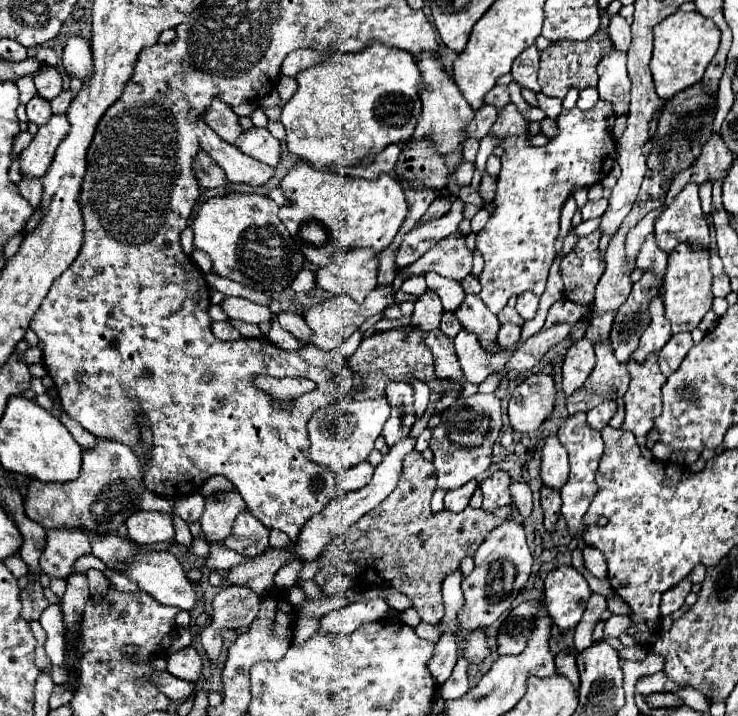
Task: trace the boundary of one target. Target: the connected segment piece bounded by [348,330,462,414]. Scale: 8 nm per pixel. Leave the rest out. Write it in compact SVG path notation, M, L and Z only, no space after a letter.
M400 330L370 334L362 340L358 350L348 358L348 366L350 366L352 372L356 372L362 378L362 384L364 384L364 390L354 388L350 392L350 398L354 398L354 400L386 396L386 384L388 382L406 382L406 384L410 384L412 380L420 380L420 382L426 382L430 386L430 390L440 392L442 398L438 400L436 410L434 410L436 414L440 414L442 410L452 406L452 402L462 392L462 384L458 384L458 382L442 384L442 380L434 374L432 350L426 348L424 332L420 332L420 330L412 330L410 334L402 334Z

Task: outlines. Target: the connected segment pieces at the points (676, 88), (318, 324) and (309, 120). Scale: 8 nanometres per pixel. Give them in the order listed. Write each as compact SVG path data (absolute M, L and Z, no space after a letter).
M682 12L668 16L654 30L654 52L650 60L650 70L654 76L656 92L662 100L670 100L674 94L694 86L702 80L710 60L714 58L720 44L720 30L700 12Z
M374 288L372 294L368 294L366 302L362 302L362 304L354 302L348 296L340 296L340 294L338 296L328 296L326 300L314 304L312 308L308 308L304 312L304 320L306 320L306 324L312 330L310 344L314 344L320 350L338 348L342 340L346 340L352 332L356 332L366 322L366 318L370 318L370 316L374 316L378 312L384 312L392 300L394 300L394 296L388 294L388 288Z
M374 40L360 52L326 56L320 64L298 72L296 82L298 90L282 108L280 122L286 128L288 150L316 168L324 168L330 164L356 164L368 154L376 154L390 144L408 140L414 134L422 106L418 98L420 72L412 54L408 54L406 50L392 48Z

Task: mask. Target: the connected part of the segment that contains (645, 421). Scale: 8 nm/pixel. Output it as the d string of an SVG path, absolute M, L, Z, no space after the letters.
M648 354L646 362L644 364L638 364L638 362L628 362L626 364L632 380L630 380L630 388L624 396L624 410L626 410L626 418L624 418L624 424L622 424L622 430L628 430L636 436L636 442L638 442L642 455L649 460L656 460L652 451L646 449L646 436L648 432L654 428L654 420L660 416L662 412L662 396L660 396L660 388L662 384L666 382L666 376L658 370L658 356L656 354Z

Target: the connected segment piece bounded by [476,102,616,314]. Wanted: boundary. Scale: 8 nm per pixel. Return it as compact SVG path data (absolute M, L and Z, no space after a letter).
M512 102L498 114L490 136L498 138L498 146L504 148L504 154L500 158L502 170L498 176L494 216L490 216L476 238L476 248L486 260L480 274L480 298L490 312L498 314L510 296L526 290L542 296L548 270L556 258L554 240L560 230L562 204L574 188L604 180L616 160L616 144L606 128L606 114L610 114L608 102L598 102L592 110L564 110L558 118L560 134L542 148L532 146L528 134L530 120L526 120Z

